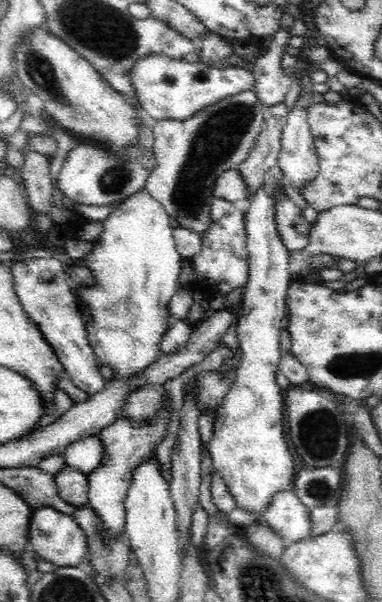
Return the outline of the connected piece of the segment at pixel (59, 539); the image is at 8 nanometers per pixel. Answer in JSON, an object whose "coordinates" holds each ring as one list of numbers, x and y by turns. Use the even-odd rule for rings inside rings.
{"coordinates":[[51,507,33,510,33,517,29,523,29,541,38,556,58,567,84,566,89,555,87,536,77,520]]}

